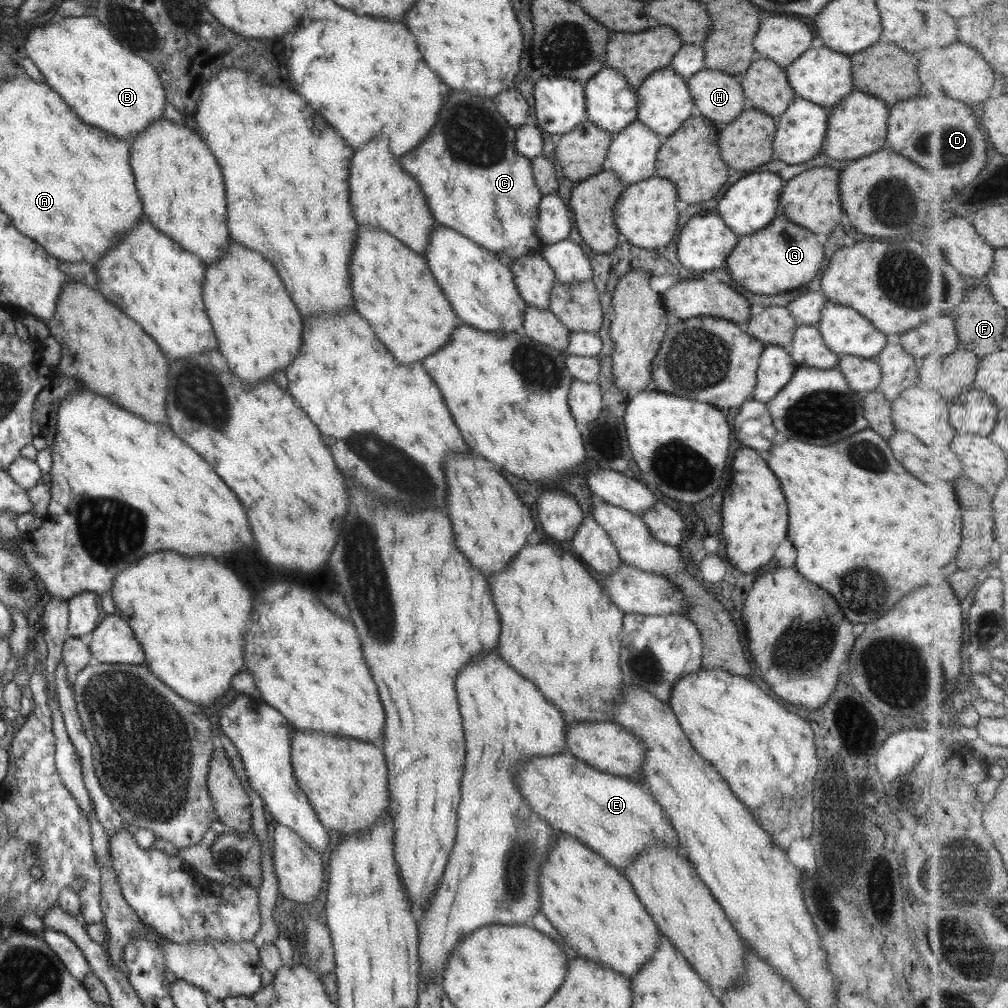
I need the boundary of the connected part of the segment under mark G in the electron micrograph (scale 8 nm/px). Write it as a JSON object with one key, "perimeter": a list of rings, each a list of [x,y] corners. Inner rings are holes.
{"perimeter":[[[775,217],[769,226],[749,236],[741,236],[737,240],[735,248],[727,258],[727,272],[739,286],[747,288],[749,292],[773,296],[785,290],[805,287],[805,284],[815,276],[815,272],[822,270],[823,264],[822,245],[815,240],[810,230],[793,224],[785,217]]]}

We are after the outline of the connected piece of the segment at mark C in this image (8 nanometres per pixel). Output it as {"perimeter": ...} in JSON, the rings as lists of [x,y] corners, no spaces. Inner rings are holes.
{"perimeter":[[[451,92],[427,138],[413,152],[403,154],[398,160],[401,168],[417,180],[433,222],[453,229],[489,252],[502,252],[507,264],[527,252],[539,252],[543,247],[534,230],[537,204],[542,194],[536,187],[530,160],[514,150],[513,136],[514,129],[511,130],[505,119],[497,114],[491,100],[465,92]]]}

